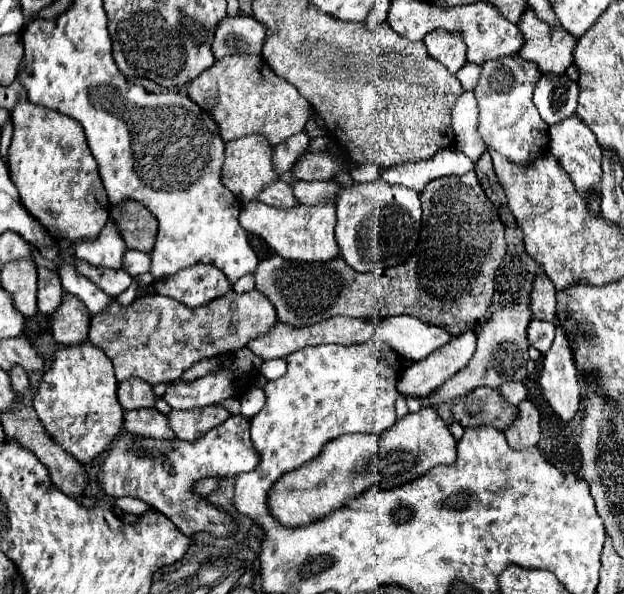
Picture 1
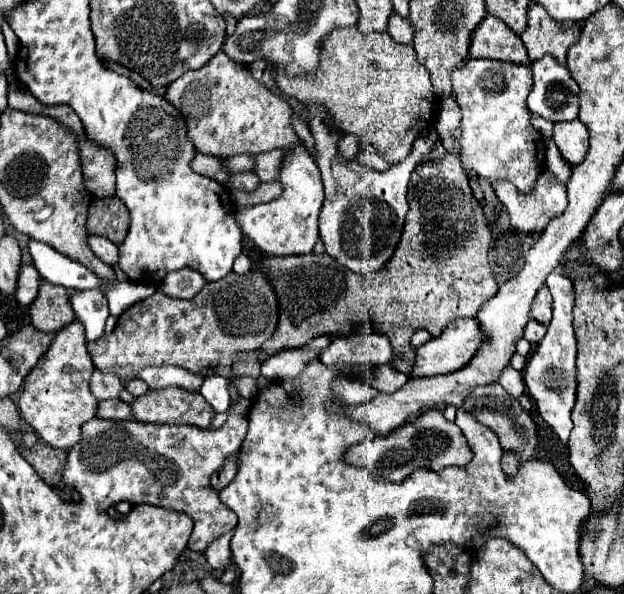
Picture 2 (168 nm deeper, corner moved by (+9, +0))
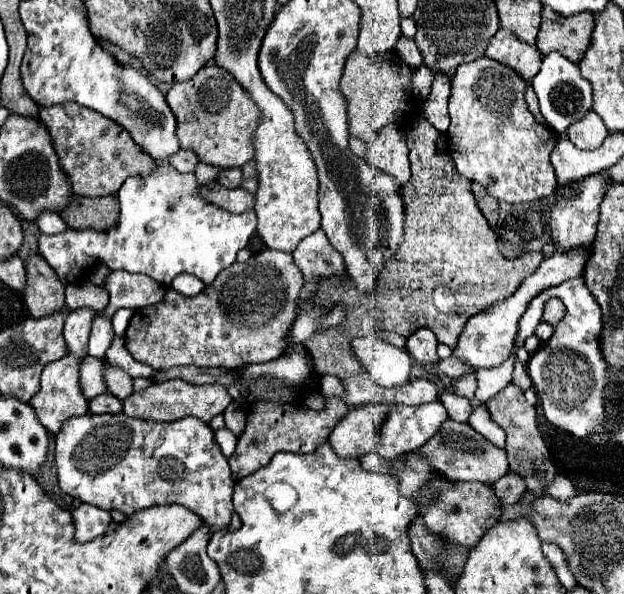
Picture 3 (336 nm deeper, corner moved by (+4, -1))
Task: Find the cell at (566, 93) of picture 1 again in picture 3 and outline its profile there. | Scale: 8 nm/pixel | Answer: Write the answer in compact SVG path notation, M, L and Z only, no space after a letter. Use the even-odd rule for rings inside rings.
M557 51L543 57L541 69L533 77L531 83L533 83L533 89L539 99L541 115L545 117L547 125L557 133L563 133L573 123L573 119L577 119L577 117L583 119L587 115L587 111L591 109L591 85L587 83L587 79L581 77L579 67Z

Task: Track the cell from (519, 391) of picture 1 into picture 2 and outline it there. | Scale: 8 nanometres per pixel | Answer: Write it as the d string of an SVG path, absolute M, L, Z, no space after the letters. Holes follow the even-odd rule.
M506 366L506 370L502 370L500 374L500 380L498 380L504 390L512 396L512 398L518 398L522 392L524 392L524 380L522 380L522 372L514 370L512 366Z

